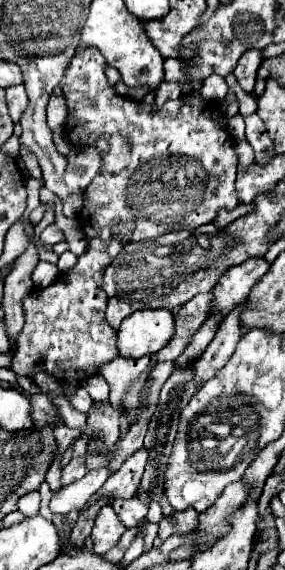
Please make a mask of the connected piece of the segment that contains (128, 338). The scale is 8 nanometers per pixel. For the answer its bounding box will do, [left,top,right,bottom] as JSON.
[118,309,174,359]

